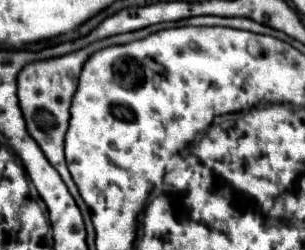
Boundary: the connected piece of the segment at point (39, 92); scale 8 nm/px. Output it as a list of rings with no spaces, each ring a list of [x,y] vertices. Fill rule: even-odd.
[[[196,16],[196,18],[188,18],[188,20],[178,20],[178,22],[164,22],[164,24],[148,26],[148,28],[144,28],[144,30],[138,30],[138,32],[128,32],[128,34],[120,34],[120,36],[112,36],[112,38],[104,38],[104,40],[98,40],[98,42],[94,42],[94,44],[90,44],[90,46],[82,48],[82,50],[76,50],[76,52],[72,52],[72,54],[66,54],[66,56],[60,56],[60,58],[50,58],[50,60],[44,60],[44,62],[32,62],[32,64],[24,66],[24,68],[20,70],[20,74],[18,74],[18,100],[20,100],[20,108],[22,108],[22,114],[24,114],[24,120],[26,120],[28,132],[30,132],[30,136],[32,136],[36,142],[38,142],[38,146],[40,146],[40,148],[42,148],[42,152],[46,154],[48,162],[50,162],[50,164],[52,164],[52,166],[58,170],[58,174],[62,176],[62,180],[64,180],[64,184],[68,186],[70,194],[74,196],[74,200],[76,200],[78,208],[82,210],[82,216],[86,218],[86,222],[88,222],[88,218],[90,218],[88,206],[86,206],[86,204],[84,204],[84,200],[80,198],[78,190],[76,190],[76,184],[72,182],[72,176],[70,176],[70,172],[68,172],[68,168],[66,168],[66,160],[64,160],[64,136],[66,136],[66,132],[68,132],[68,120],[70,120],[70,104],[72,104],[72,96],[76,94],[78,76],[80,76],[80,72],[82,72],[82,66],[84,66],[84,62],[86,62],[86,60],[88,60],[88,58],[90,58],[94,52],[98,52],[98,50],[102,50],[102,48],[108,48],[108,46],[114,46],[114,44],[132,42],[132,40],[140,40],[140,38],[146,38],[146,36],[150,36],[150,34],[154,34],[154,32],[162,30],[162,28],[172,28],[172,26],[228,26],[228,28],[248,30],[248,32],[256,32],[256,34],[270,34],[270,36],[276,36],[276,38],[280,38],[280,36],[282,36],[282,32],[278,32],[278,30],[272,30],[272,28],[268,28],[268,26],[264,26],[264,24],[258,24],[258,22],[254,22],[254,20],[248,20],[248,18]]]

